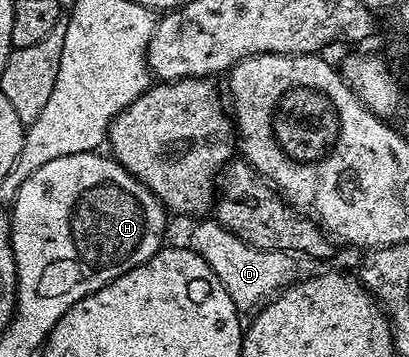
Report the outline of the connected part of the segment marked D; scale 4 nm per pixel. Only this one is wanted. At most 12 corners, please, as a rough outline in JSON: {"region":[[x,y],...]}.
{"region":[[203,220],[190,249],[241,312],[278,293],[288,253],[259,250]]}

